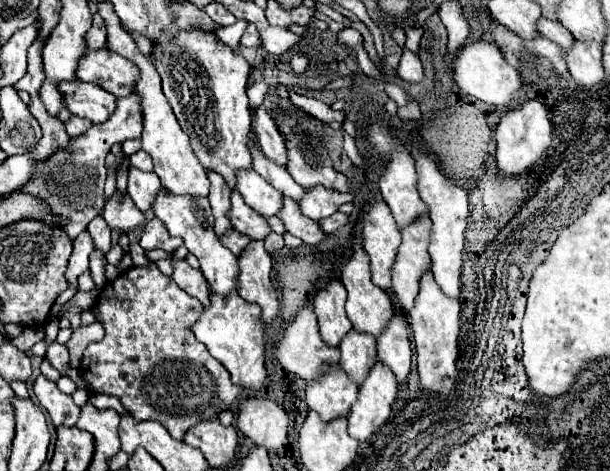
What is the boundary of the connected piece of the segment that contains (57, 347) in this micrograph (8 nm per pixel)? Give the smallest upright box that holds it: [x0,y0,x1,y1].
[46,343,86,389]

